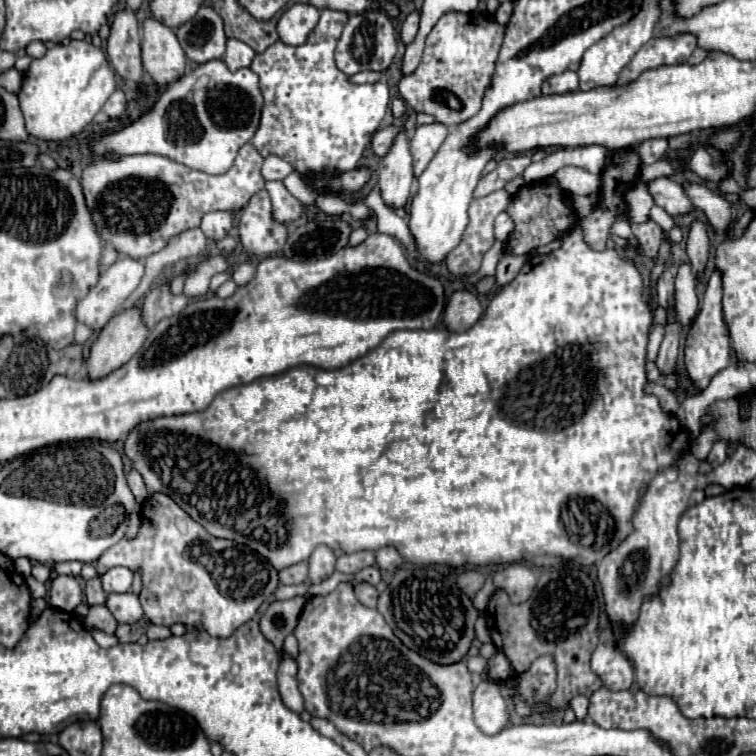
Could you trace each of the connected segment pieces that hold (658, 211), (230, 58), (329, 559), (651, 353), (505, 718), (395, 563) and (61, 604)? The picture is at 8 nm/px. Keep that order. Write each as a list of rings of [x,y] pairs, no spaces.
[[[653,206],[653,208],[651,208],[651,218],[653,218],[665,232],[669,232],[669,230],[675,226],[675,220],[673,220],[663,208],[659,208],[659,206]]]
[[[227,40],[227,52],[225,52],[225,64],[231,70],[239,70],[245,68],[253,62],[255,58],[255,50],[251,50],[251,46],[247,46],[245,42],[239,40]]]
[[[319,546],[309,558],[309,582],[319,584],[335,572],[335,554],[327,546]]]
[[[653,324],[651,332],[649,332],[649,346],[647,346],[647,358],[649,358],[651,362],[657,358],[657,352],[659,352],[661,342],[663,342],[663,326]]]
[[[481,682],[473,692],[475,724],[485,734],[499,734],[509,722],[509,708],[499,690],[499,684]]]
[[[379,548],[375,552],[375,558],[377,558],[377,566],[379,570],[389,570],[389,572],[395,572],[401,564],[403,564],[403,558],[399,556],[399,552],[395,548]]]
[[[55,576],[49,588],[49,604],[57,610],[73,612],[83,602],[83,588],[73,576]]]

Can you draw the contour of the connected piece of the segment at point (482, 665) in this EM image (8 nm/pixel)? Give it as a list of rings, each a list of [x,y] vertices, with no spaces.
[[[475,656],[475,658],[469,658],[469,660],[467,660],[467,668],[469,668],[471,672],[475,672],[475,674],[485,672],[487,666],[489,666],[489,660],[483,658],[483,656]]]

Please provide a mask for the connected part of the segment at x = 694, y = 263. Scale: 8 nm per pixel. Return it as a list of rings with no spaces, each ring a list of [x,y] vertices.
[[[695,220],[691,226],[689,238],[687,238],[687,254],[689,254],[691,268],[695,270],[697,276],[701,276],[707,264],[707,256],[709,256],[709,238],[707,238],[705,224],[699,220]]]

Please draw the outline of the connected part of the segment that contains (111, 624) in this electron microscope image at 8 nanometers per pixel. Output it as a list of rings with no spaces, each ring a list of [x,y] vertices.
[[[99,604],[99,606],[91,606],[89,614],[85,616],[85,626],[87,628],[103,630],[107,634],[113,634],[115,628],[117,628],[117,622],[115,622],[113,614],[107,610],[107,606],[105,604]]]

